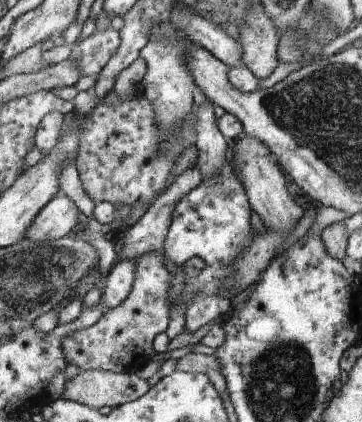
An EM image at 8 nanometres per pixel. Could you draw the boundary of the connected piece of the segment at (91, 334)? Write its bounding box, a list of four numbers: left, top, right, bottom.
[64,251,173,373]

